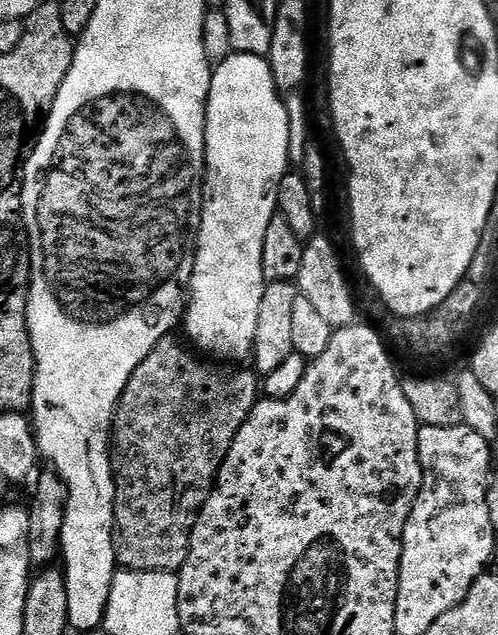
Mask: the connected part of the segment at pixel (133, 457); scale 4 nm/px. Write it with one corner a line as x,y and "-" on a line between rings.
165,338
146,354
146,358
130,374
130,382
126,382
126,390
122,390
120,401
116,404
116,413
112,418
112,474
116,478
116,501
114,501
115,525
112,529
112,541
116,551
116,563
121,569
130,572
174,572
179,573
180,567
188,557
188,547
192,537
192,527
196,524
196,517
199,516
201,508
207,502
208,496
212,493
216,483
216,476
220,473
220,467
224,465
226,454
246,418
251,414
252,408
258,399
258,376
255,371
240,368
237,372
231,372
231,367
216,366
211,368
203,364
199,355
193,354
187,347
175,344
172,338

